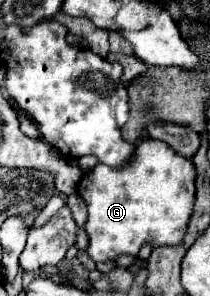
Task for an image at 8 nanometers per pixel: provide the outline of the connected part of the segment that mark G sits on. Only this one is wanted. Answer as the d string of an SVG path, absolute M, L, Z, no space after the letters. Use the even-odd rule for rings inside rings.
M142 140L136 146L136 160L124 168L98 164L78 184L78 194L88 208L86 252L94 262L116 260L120 254L136 256L144 244L176 246L186 236L194 208L194 164L178 156L160 140Z

